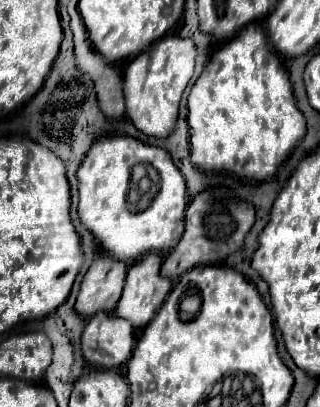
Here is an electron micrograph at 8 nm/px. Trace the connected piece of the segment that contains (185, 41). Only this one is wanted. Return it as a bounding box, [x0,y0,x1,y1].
[123,36,195,138]

